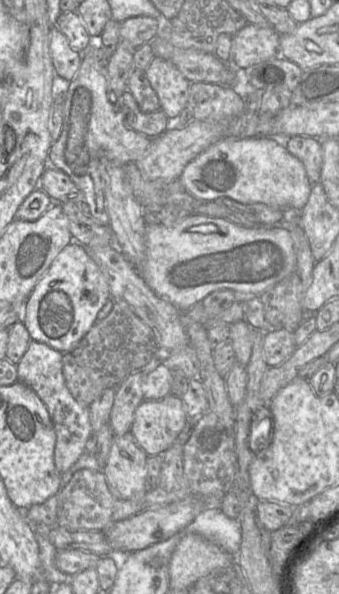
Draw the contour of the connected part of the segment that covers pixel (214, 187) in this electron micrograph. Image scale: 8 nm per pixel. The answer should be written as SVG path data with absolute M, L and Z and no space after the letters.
M271 137L219 140L186 165L179 181L199 200L230 198L243 204L261 202L275 208L299 210L306 205L312 189L303 163Z

